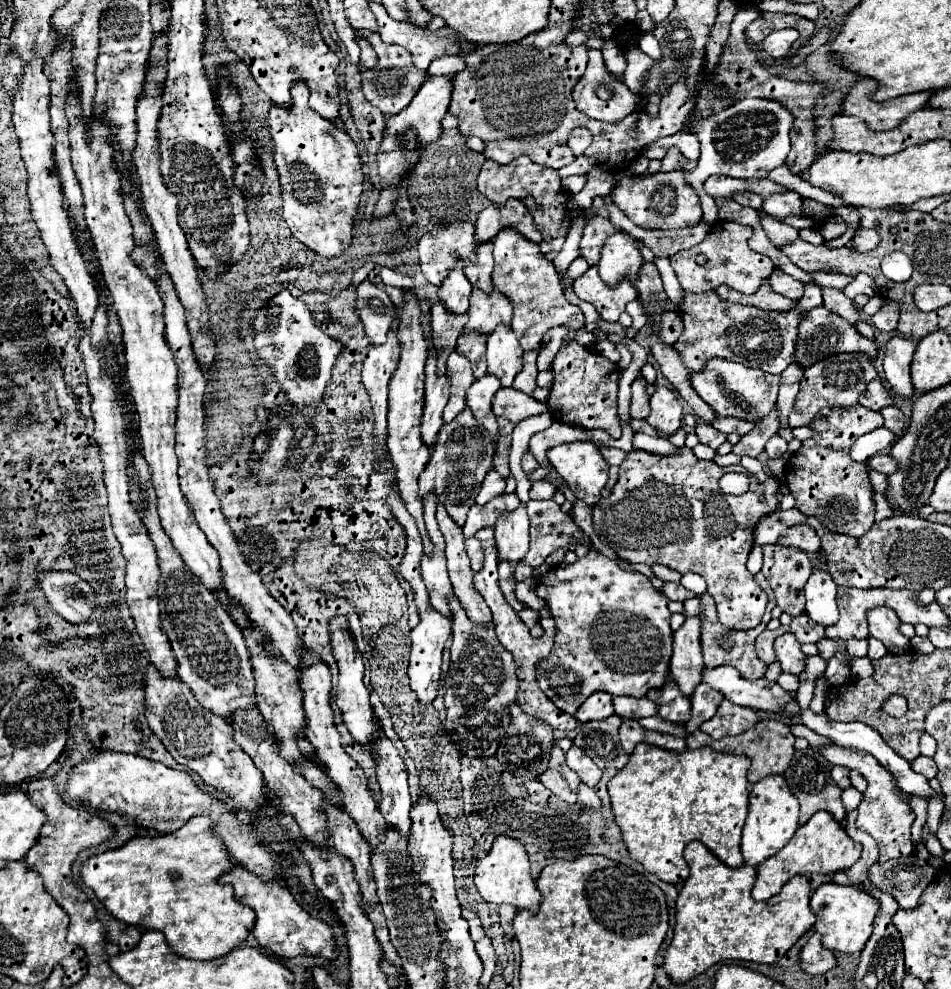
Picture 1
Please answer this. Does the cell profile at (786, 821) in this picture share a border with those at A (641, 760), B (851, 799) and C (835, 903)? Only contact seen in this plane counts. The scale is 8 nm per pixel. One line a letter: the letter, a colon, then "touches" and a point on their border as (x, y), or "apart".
A: touches (743, 825)
B: apart
C: apart

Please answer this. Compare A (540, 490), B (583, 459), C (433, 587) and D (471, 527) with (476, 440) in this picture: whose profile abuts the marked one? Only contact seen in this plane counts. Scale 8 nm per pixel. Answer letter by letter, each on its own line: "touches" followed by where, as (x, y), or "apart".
A: apart
B: apart
C: touches (434, 494)
D: touches (466, 514)

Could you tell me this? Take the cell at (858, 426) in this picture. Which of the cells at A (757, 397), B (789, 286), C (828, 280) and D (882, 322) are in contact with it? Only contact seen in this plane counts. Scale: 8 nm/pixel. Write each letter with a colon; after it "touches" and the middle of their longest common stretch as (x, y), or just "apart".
A: apart
B: apart
C: apart
D: apart

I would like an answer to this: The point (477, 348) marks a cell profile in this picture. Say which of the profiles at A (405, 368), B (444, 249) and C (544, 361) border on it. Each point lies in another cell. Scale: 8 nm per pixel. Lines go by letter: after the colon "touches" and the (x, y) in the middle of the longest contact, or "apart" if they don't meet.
A: apart
B: apart
C: apart

